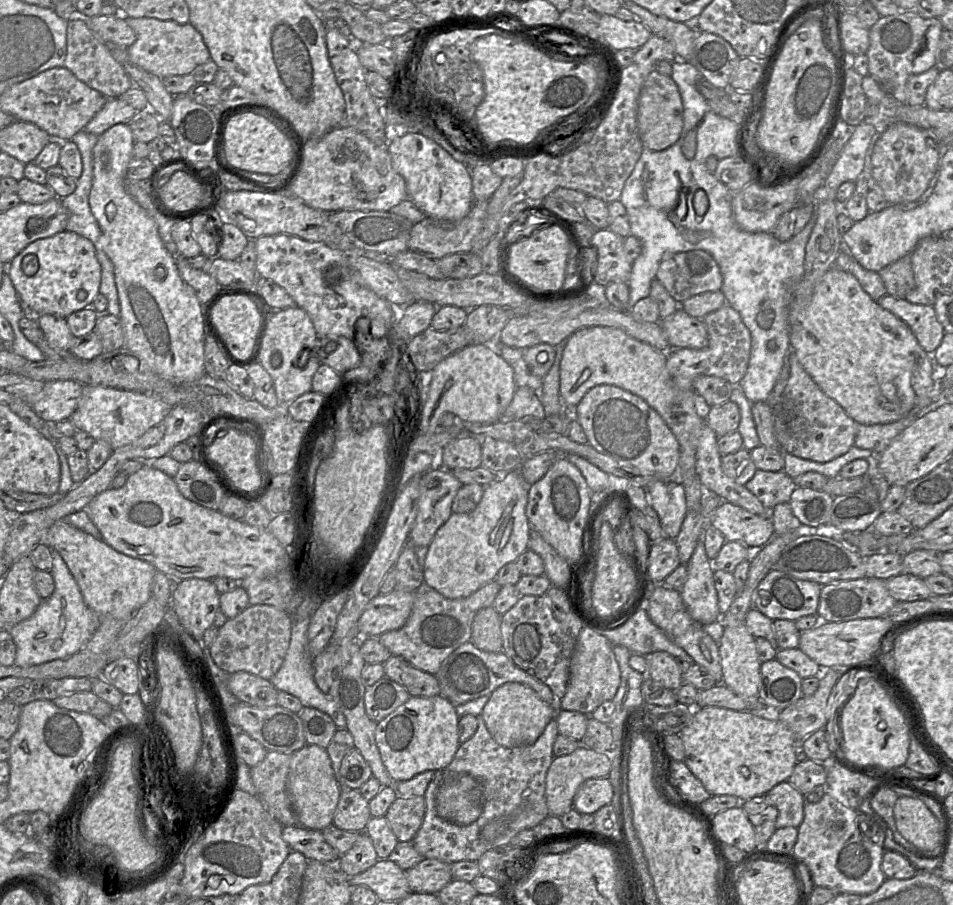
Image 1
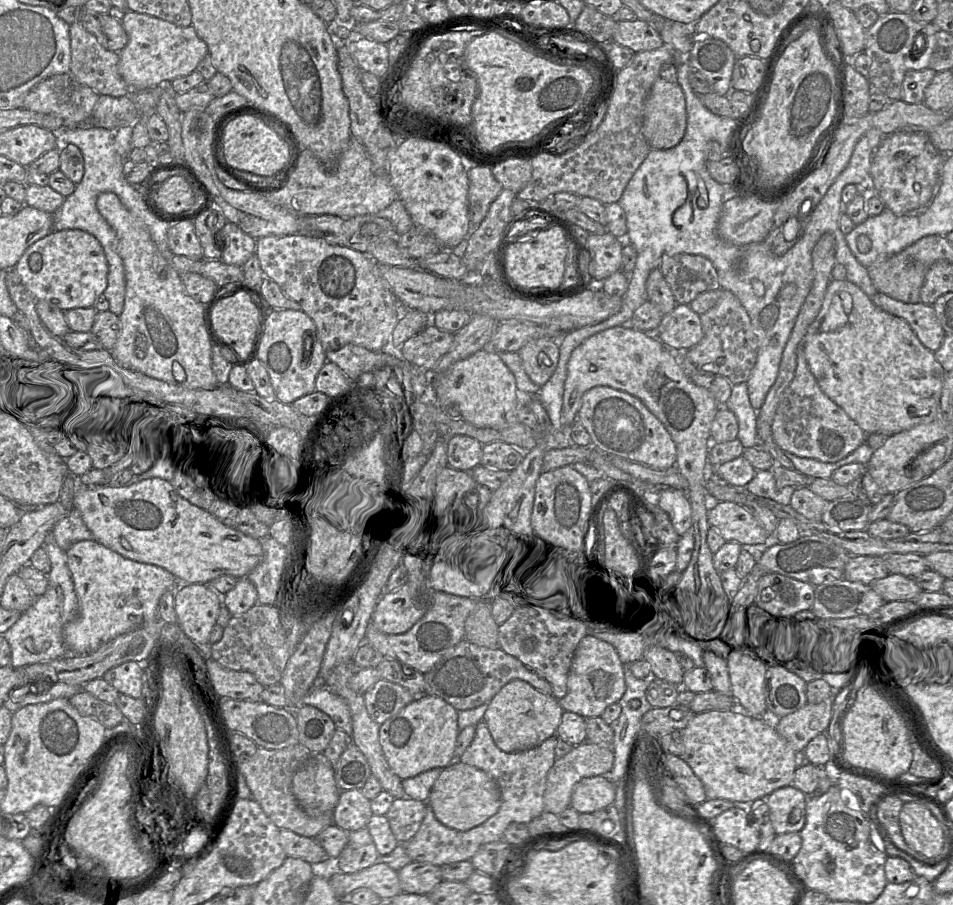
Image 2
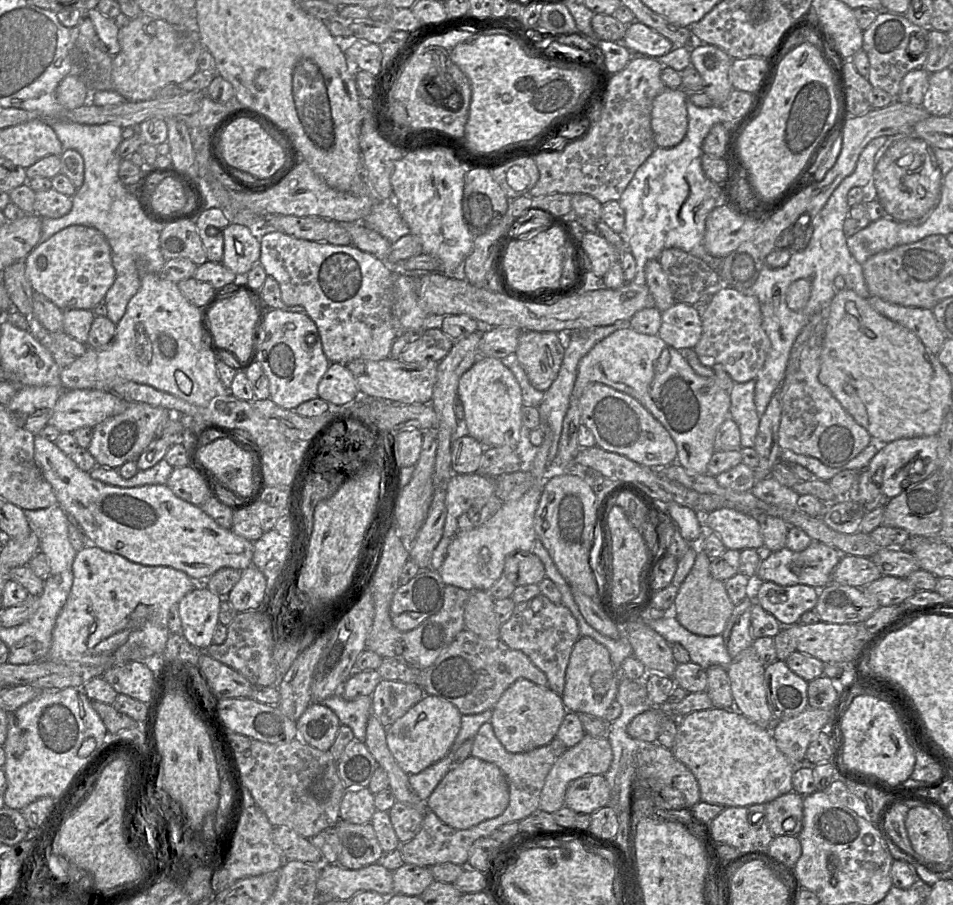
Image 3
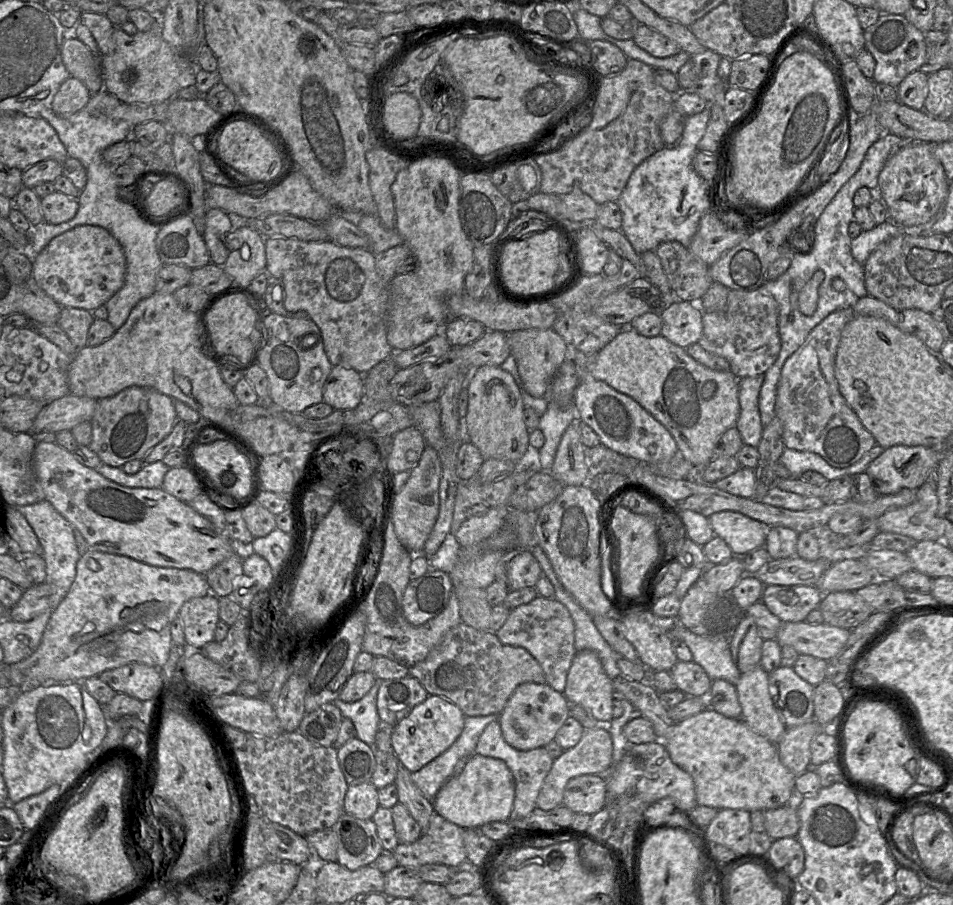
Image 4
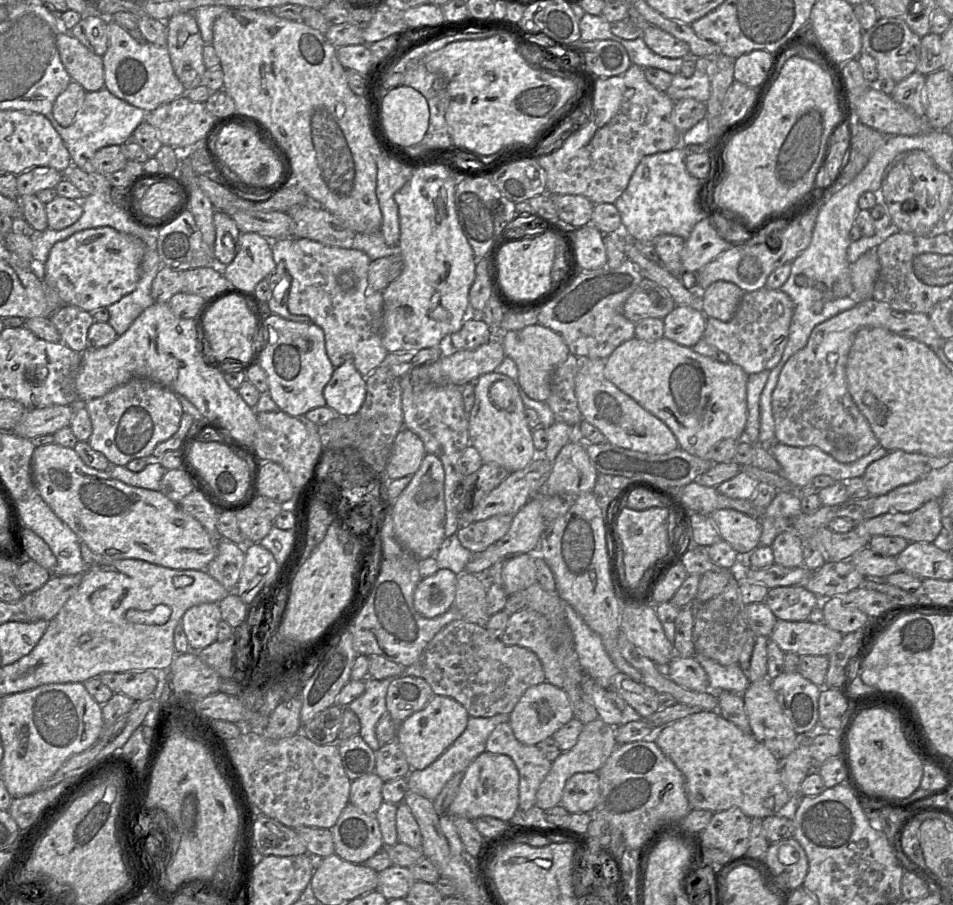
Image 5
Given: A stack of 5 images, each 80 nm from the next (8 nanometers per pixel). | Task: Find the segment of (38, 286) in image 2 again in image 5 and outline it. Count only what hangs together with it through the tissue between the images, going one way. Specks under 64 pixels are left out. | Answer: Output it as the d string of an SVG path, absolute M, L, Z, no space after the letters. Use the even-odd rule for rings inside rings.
M112 227L85 229L52 246L47 261L43 268L39 269L39 278L44 283L53 286L65 304L92 312L101 307L108 308L136 289L144 252L144 243L133 235L120 232Z

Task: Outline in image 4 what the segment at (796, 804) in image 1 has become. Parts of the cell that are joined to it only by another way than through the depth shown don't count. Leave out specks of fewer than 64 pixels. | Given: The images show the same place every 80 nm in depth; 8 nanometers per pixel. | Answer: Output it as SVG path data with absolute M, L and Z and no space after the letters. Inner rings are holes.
M796 798L787 805L765 811L765 828L773 840L796 837L800 828Z

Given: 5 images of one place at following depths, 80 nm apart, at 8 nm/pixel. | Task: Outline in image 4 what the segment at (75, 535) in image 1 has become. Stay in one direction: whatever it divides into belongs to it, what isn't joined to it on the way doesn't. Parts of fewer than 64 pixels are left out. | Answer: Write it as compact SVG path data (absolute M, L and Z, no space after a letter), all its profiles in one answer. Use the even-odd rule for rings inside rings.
M89 550L81 555L76 564L76 577L72 583L68 593L60 602L57 608L53 611L44 633L41 643L37 650L28 658L11 665L8 665L8 681L9 685L18 686L22 689L31 688L41 683L56 683L56 682L82 682L89 677L97 677L102 672L118 668L129 663L140 663L148 666L161 669L166 663L170 649L173 645L171 637L171 623L179 615L182 605L196 597L202 597L211 593L210 586L204 575L194 572L189 569L179 569L170 567L152 566L133 558L124 555L110 554L97 550Z

